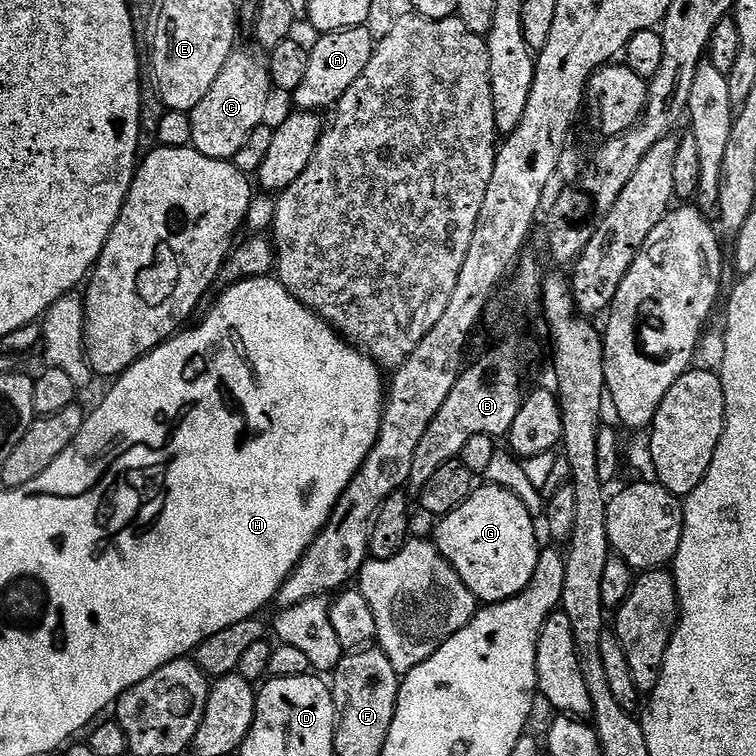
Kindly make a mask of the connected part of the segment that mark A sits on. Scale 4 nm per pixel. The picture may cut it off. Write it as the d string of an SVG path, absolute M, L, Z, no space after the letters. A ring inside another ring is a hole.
M361 26L347 28L343 32L334 32L321 35L315 41L308 53L308 65L306 74L303 75L302 84L294 93L296 104L304 112L296 112L276 132L268 153L264 156L264 165L260 168L261 189L283 190L295 182L298 174L306 170L310 158L320 141L322 123L314 113L319 108L331 109L340 103L341 98L354 86L358 74L366 70L366 62L370 62L374 47L374 36L367 32L368 28Z

